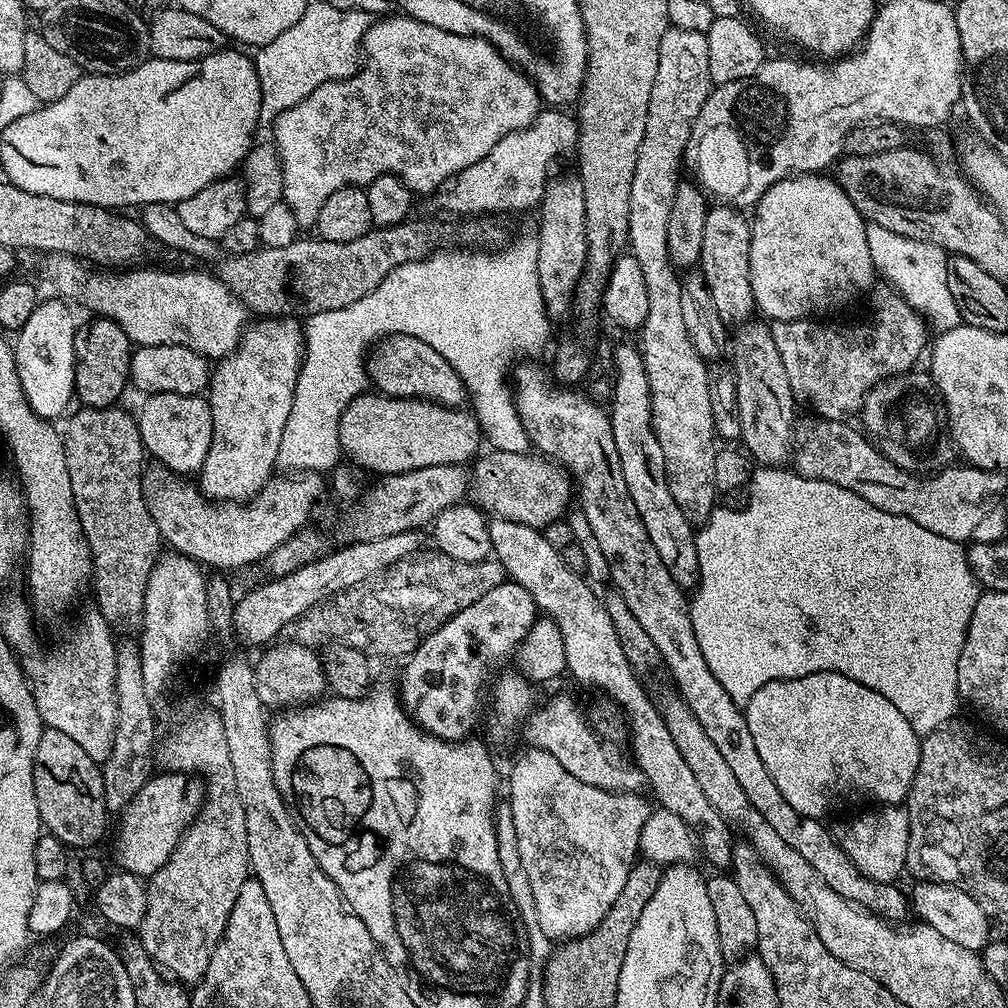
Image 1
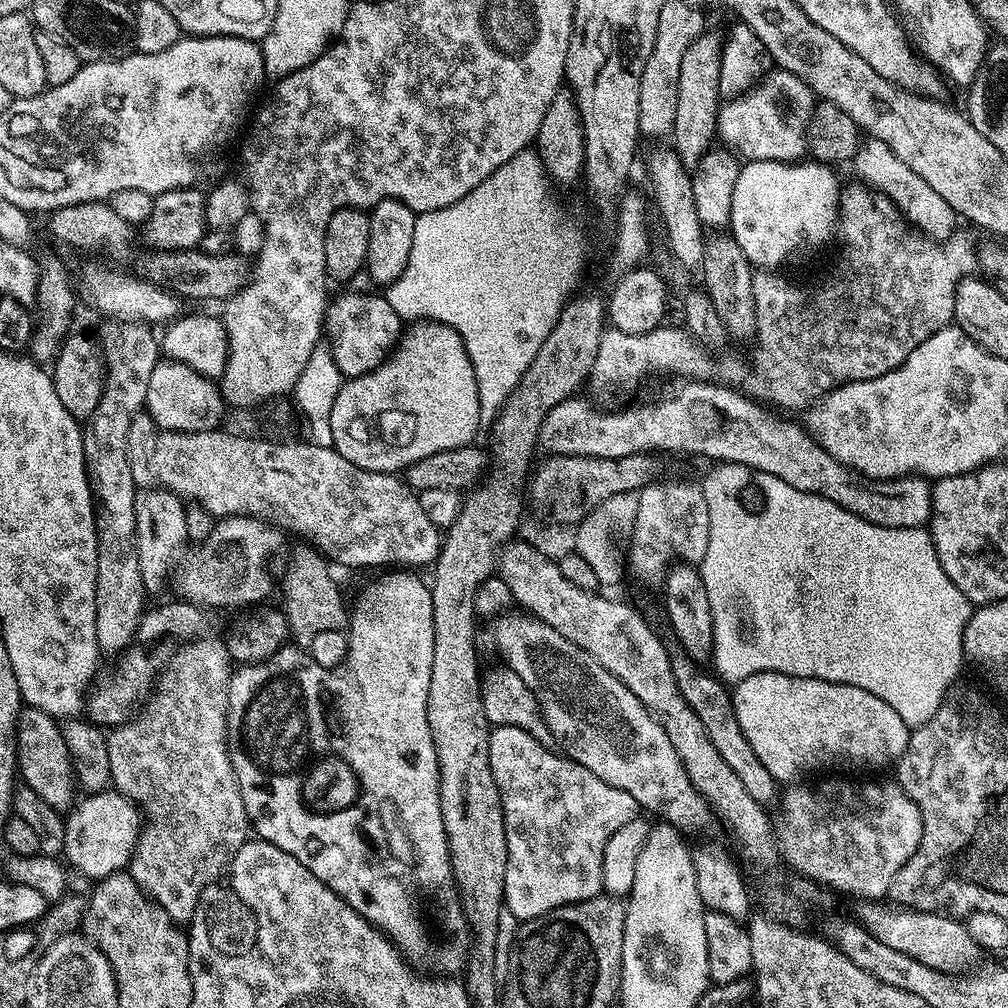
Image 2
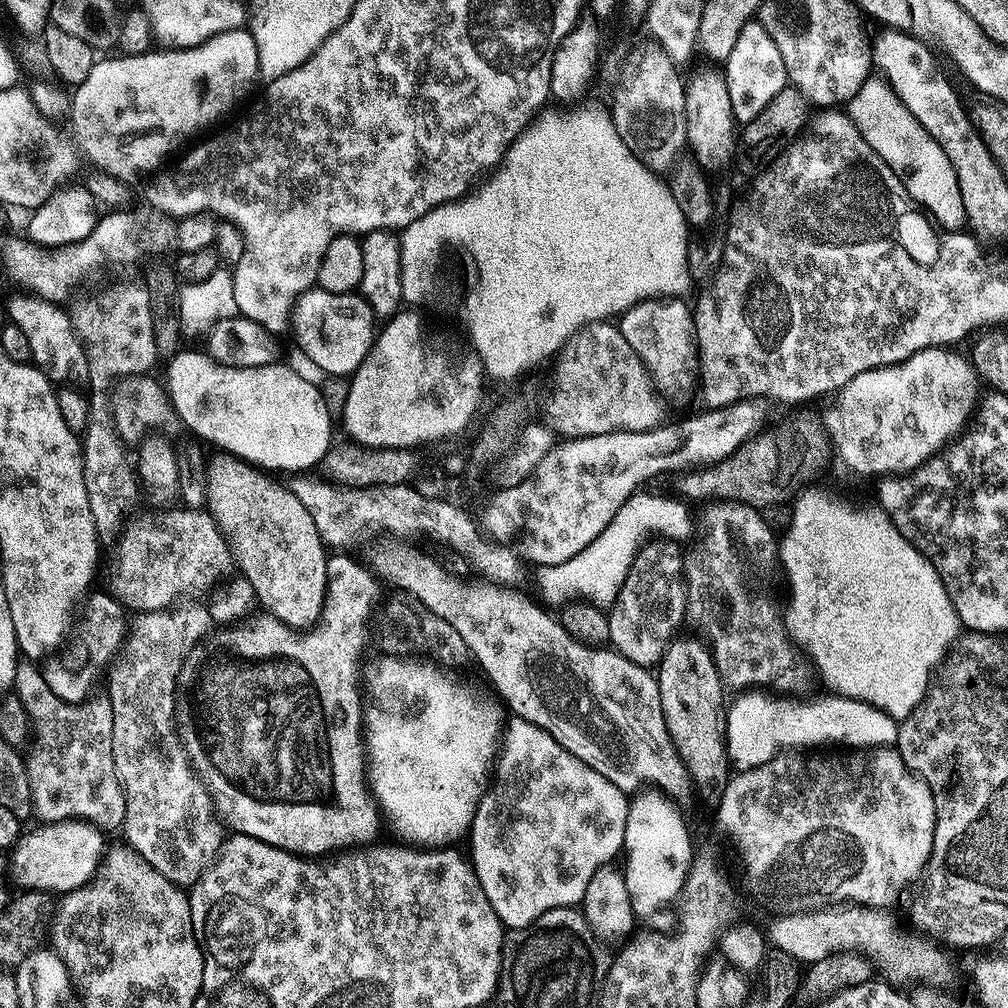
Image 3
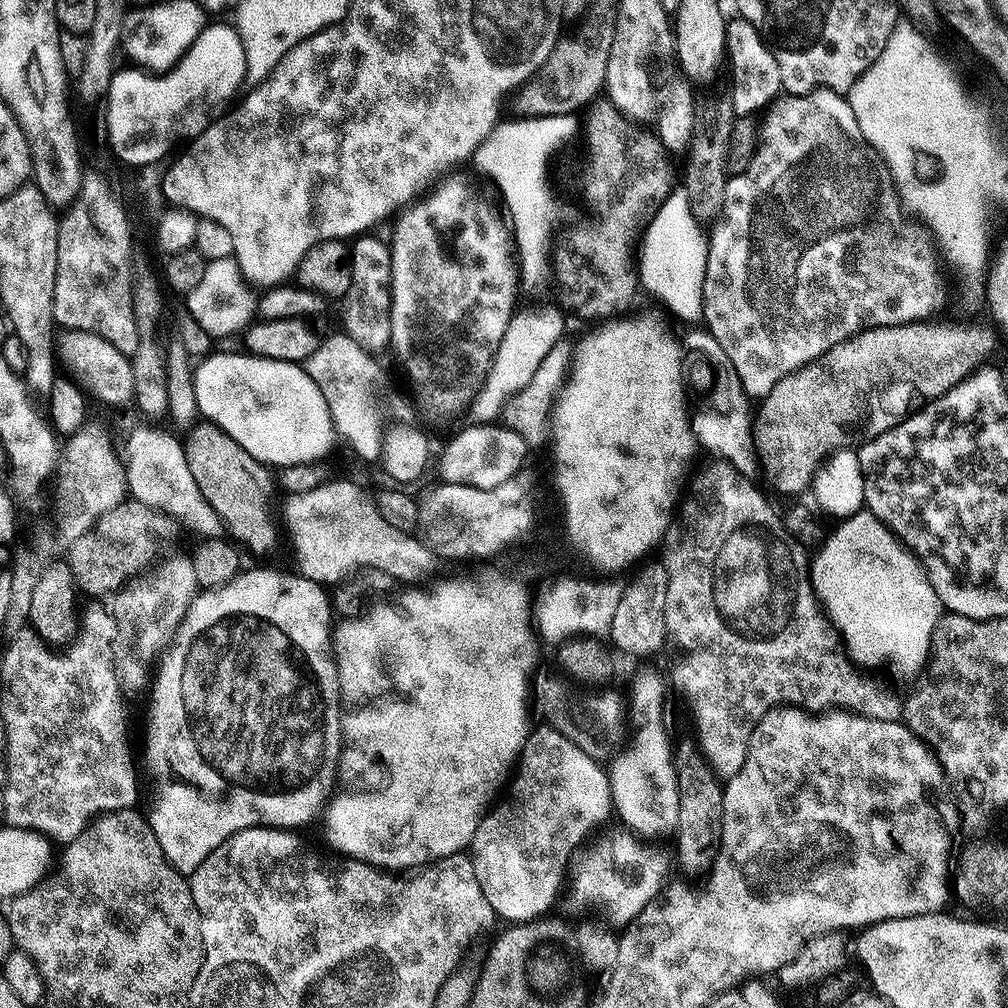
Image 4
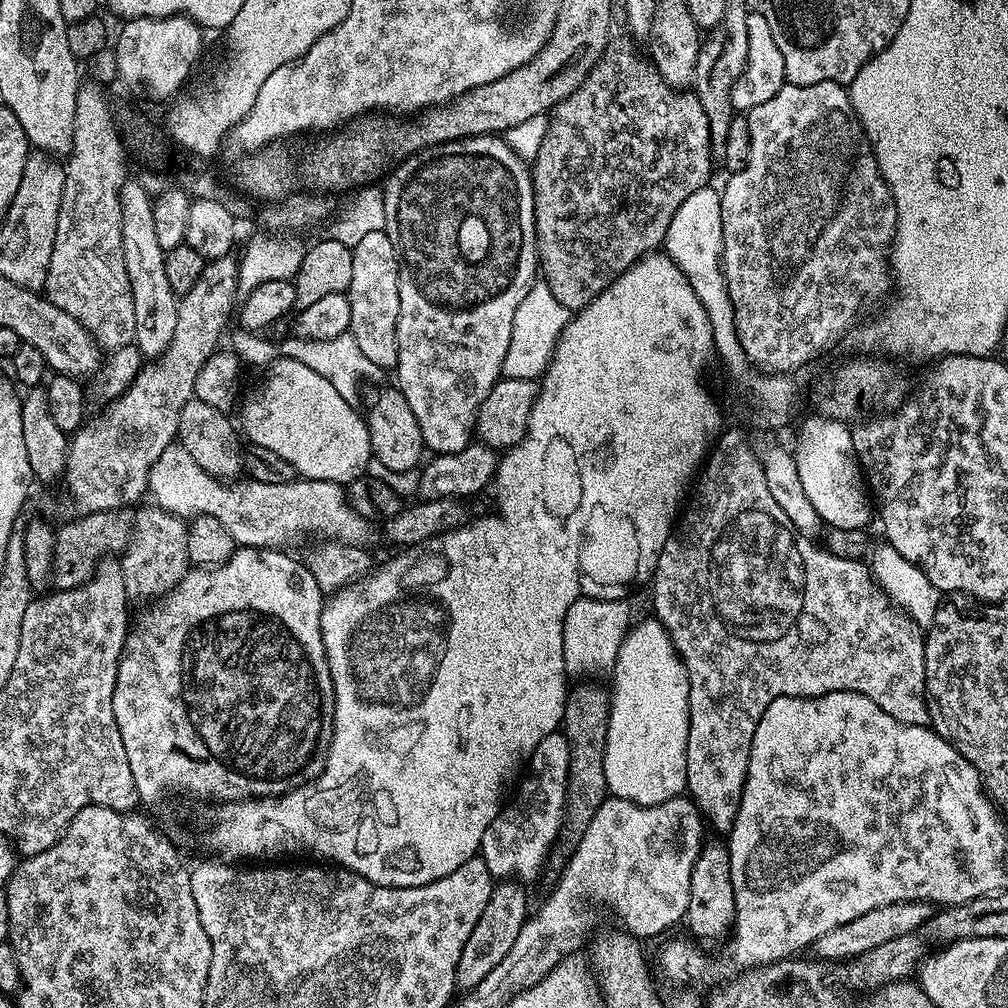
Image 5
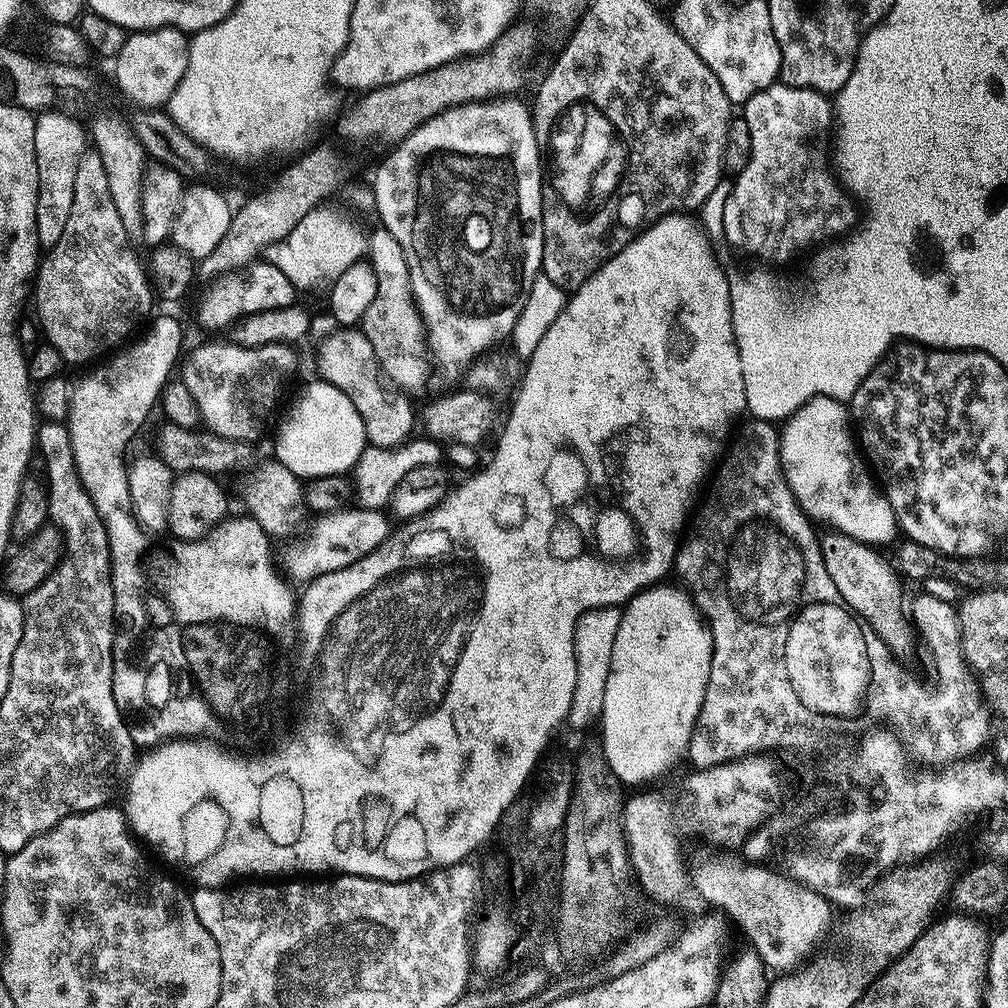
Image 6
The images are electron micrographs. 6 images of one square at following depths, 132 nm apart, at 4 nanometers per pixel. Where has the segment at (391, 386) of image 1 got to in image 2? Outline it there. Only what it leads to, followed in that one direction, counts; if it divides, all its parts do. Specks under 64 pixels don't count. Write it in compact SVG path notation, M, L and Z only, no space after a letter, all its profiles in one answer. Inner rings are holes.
M348 292L329 303L324 314L324 332L341 377L351 378L374 371L382 361L388 359L394 346L400 342L402 321L387 297Z

